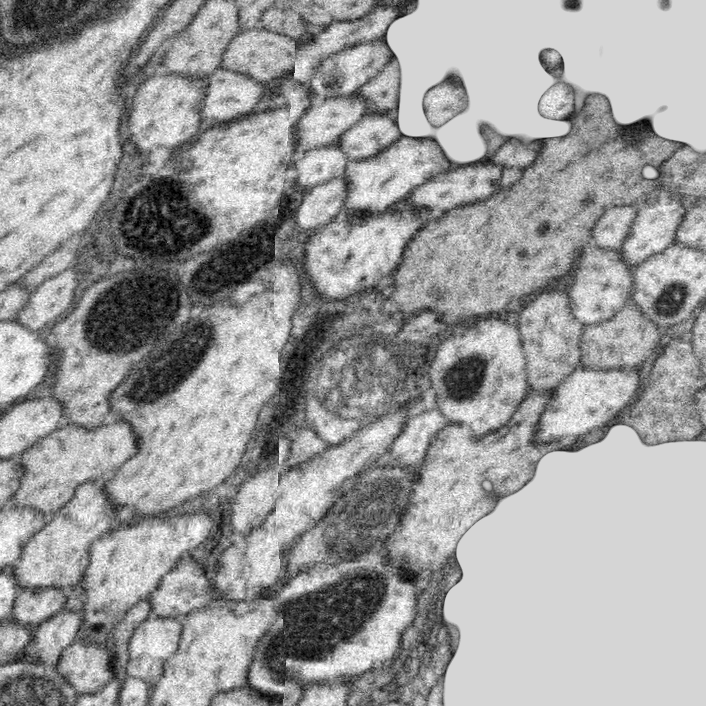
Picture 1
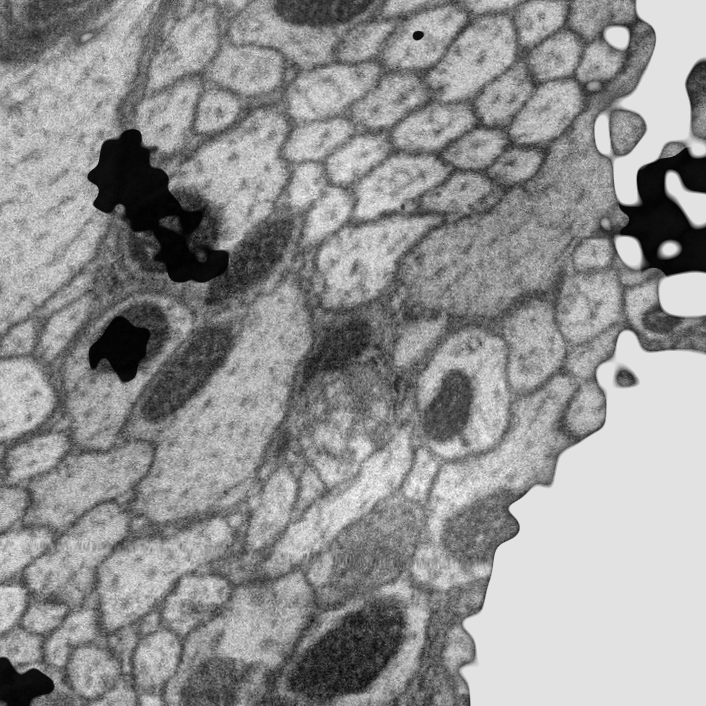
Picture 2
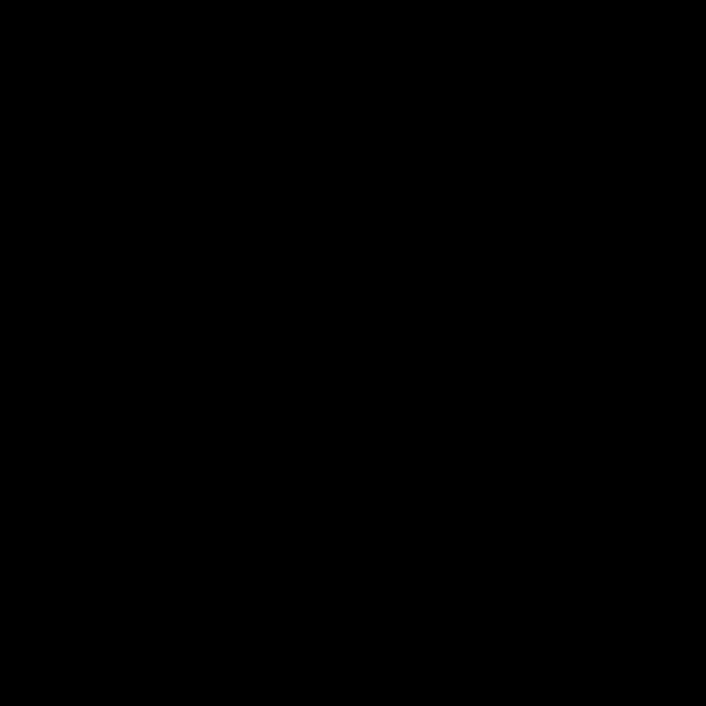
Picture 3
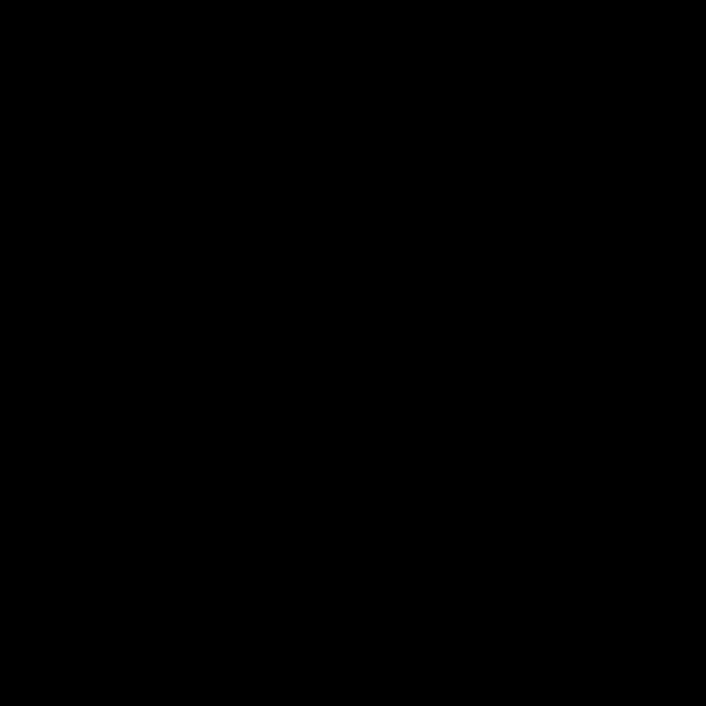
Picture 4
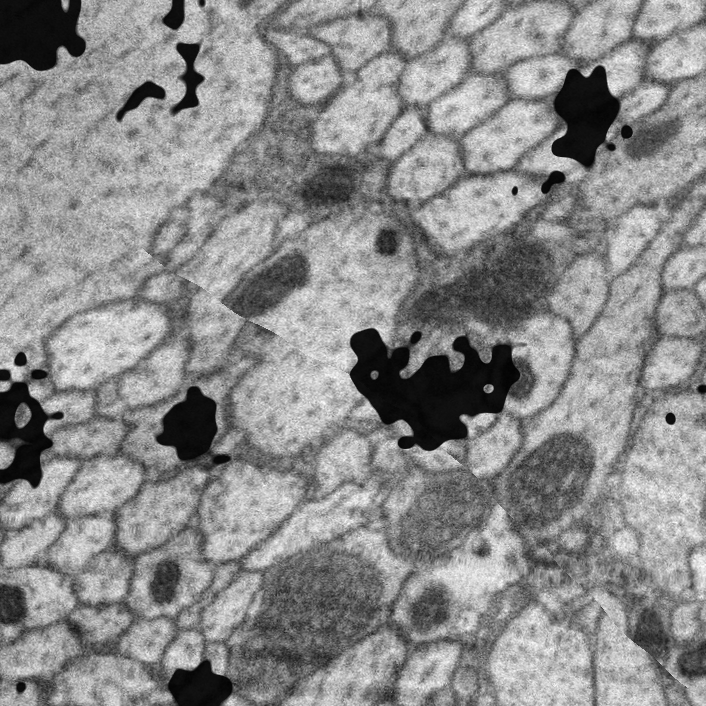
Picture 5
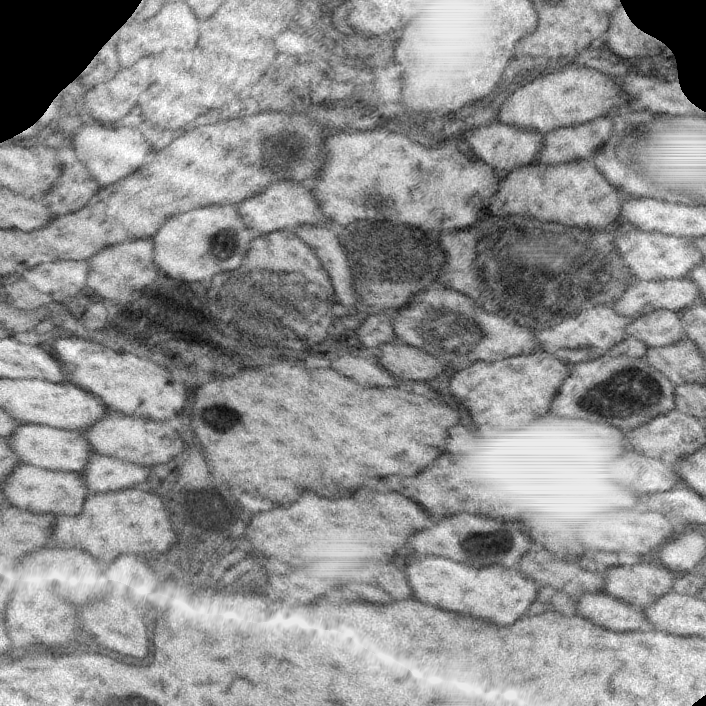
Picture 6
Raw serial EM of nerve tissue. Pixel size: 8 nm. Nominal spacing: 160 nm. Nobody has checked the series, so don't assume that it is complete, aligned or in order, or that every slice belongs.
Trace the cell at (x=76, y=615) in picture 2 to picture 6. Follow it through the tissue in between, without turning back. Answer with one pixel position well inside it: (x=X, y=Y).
(x=626, y=391)

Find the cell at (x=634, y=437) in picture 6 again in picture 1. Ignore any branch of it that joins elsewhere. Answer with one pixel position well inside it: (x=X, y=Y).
(x=32, y=608)

